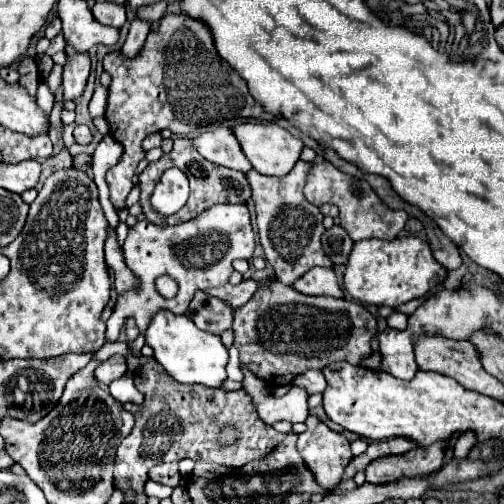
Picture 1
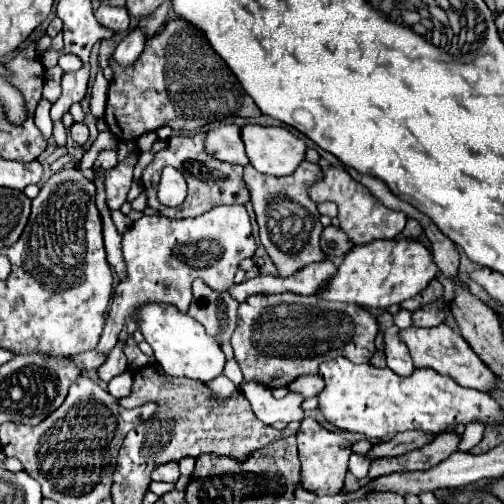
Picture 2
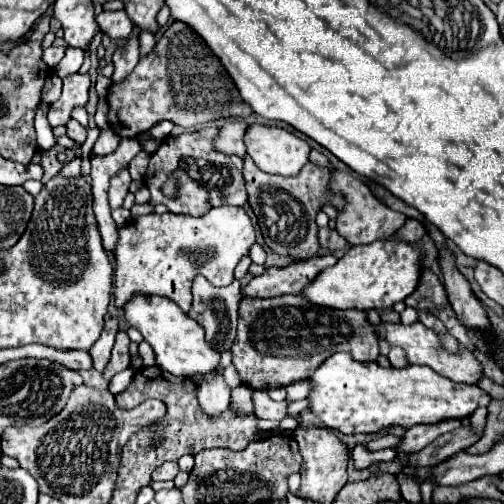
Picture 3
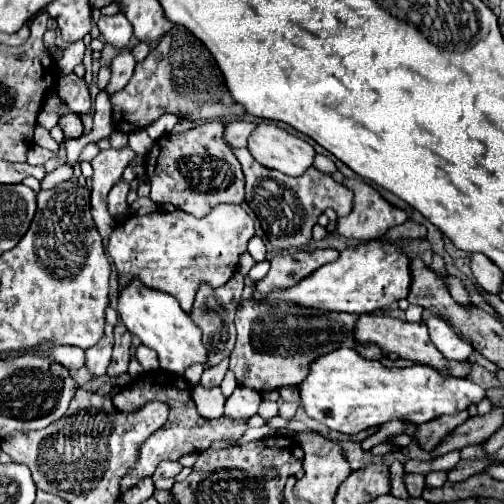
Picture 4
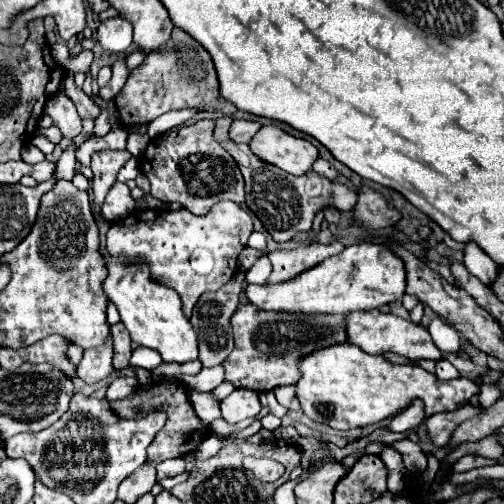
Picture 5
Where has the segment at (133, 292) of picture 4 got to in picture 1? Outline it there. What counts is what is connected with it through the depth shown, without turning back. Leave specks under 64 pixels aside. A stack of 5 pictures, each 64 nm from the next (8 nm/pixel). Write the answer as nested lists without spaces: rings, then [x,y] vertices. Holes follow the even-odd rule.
[[[160,310],[152,316],[148,328],[144,330],[146,344],[152,346],[156,362],[178,382],[182,384],[204,384],[210,388],[220,388],[226,380],[226,364],[228,364],[228,350],[220,342],[220,336],[208,334],[184,314],[174,314],[170,310]]]

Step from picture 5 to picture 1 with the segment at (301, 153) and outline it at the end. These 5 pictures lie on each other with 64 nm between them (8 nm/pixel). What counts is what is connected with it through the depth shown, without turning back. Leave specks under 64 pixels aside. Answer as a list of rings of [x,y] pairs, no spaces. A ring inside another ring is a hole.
[[[238,124],[232,128],[252,168],[268,176],[284,176],[302,154],[302,140],[276,124]]]

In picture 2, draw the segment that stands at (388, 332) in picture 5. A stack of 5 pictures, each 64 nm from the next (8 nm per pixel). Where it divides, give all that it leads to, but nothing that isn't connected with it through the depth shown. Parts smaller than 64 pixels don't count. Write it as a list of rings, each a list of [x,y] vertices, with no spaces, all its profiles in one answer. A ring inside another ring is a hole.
[[[440,324],[436,328],[416,328],[410,326],[406,330],[400,330],[400,340],[408,346],[410,356],[416,364],[416,368],[432,368],[438,374],[450,376],[454,382],[466,388],[476,388],[482,392],[488,392],[494,388],[494,376],[490,368],[484,368],[484,362],[478,360],[476,352],[472,352],[470,344],[456,332],[452,332],[446,324]]]

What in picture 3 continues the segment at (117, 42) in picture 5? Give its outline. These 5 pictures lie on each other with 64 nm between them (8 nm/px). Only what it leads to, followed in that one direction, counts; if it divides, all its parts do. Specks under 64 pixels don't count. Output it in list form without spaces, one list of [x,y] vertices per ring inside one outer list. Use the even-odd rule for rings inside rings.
[[[124,10],[118,12],[102,12],[96,16],[96,22],[100,26],[100,30],[112,38],[112,40],[126,40],[132,34],[132,22],[128,20]]]

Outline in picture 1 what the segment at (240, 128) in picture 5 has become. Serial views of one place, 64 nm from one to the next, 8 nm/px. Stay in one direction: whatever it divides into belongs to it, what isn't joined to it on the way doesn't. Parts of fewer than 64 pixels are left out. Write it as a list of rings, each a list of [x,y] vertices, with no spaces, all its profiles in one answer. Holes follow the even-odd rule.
[[[218,126],[214,130],[202,132],[200,136],[196,136],[194,144],[196,144],[196,150],[204,158],[212,160],[214,164],[220,164],[232,170],[242,170],[242,172],[248,172],[252,168],[236,136],[232,136],[232,128],[228,126]]]

